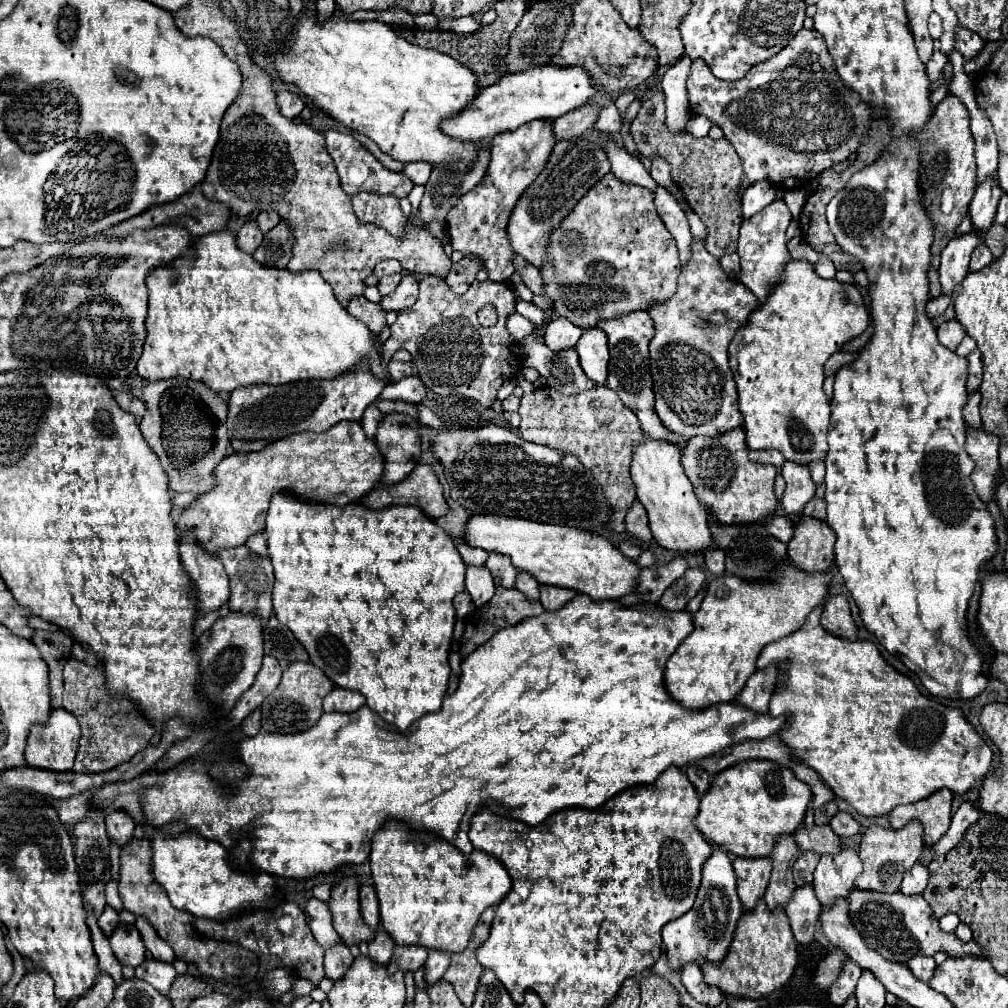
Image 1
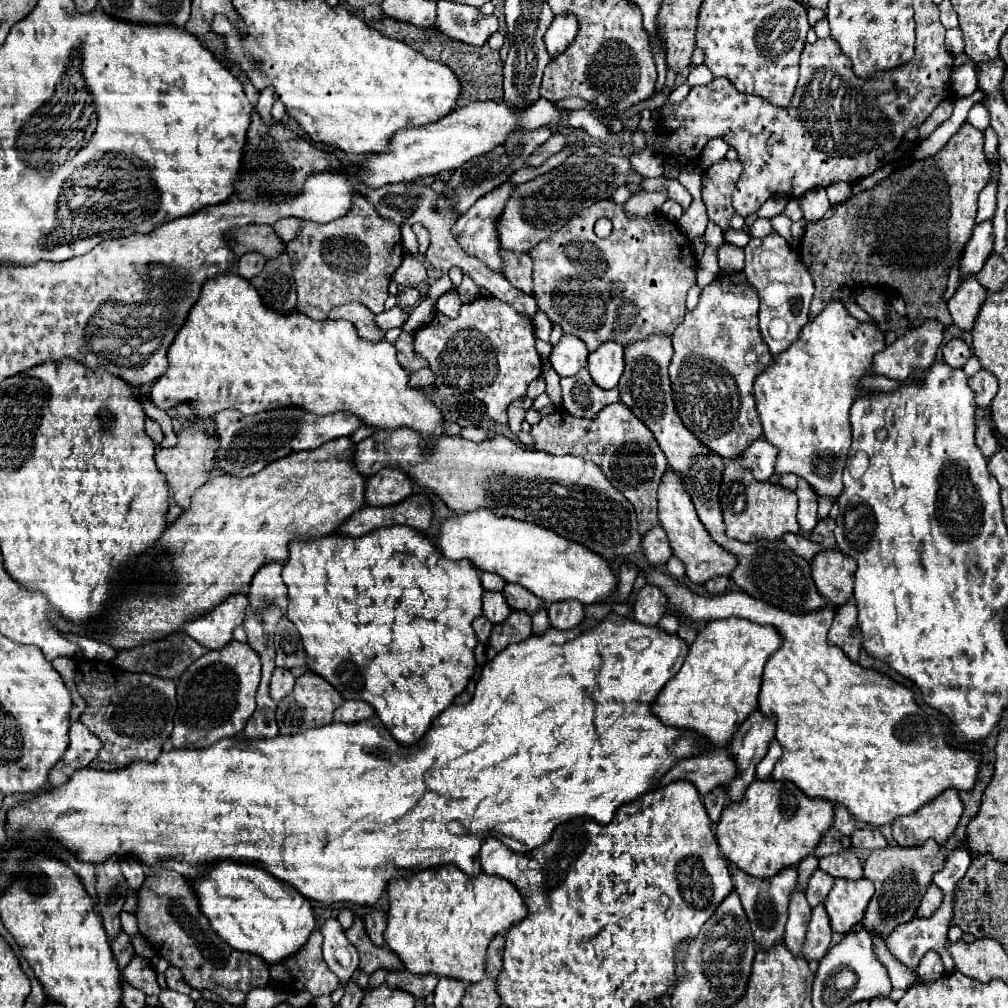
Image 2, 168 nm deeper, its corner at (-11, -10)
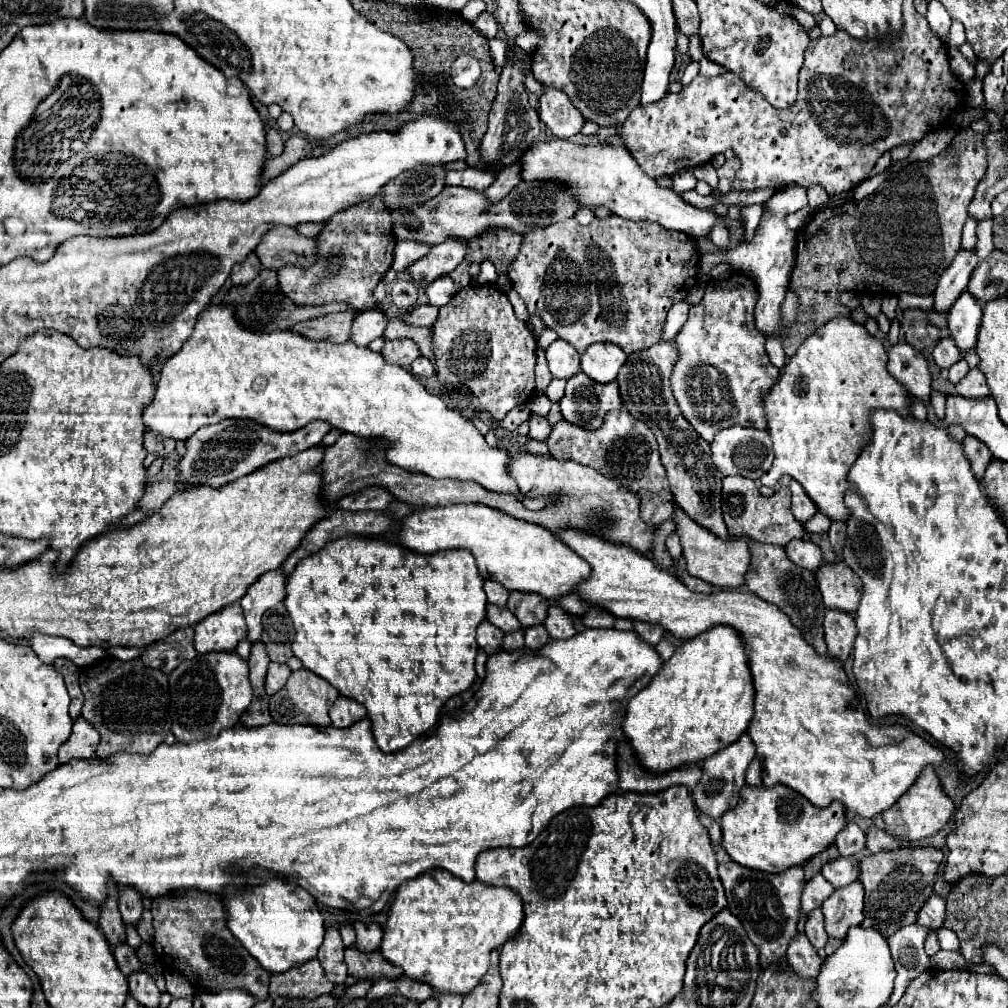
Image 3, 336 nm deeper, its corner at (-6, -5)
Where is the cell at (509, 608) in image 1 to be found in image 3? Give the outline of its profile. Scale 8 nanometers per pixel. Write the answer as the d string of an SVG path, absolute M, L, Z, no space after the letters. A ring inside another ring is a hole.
M514 630L514 634L504 634L502 646L504 646L504 650L524 648L524 630Z

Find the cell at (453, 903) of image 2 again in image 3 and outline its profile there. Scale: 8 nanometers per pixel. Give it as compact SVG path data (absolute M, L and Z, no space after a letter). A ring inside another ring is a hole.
M434 868L398 886L396 898L388 912L380 952L384 954L386 960L400 966L406 976L426 982L436 990L464 996L488 972L490 950L500 948L508 938L512 938L522 926L522 920L524 920L522 898L508 886L486 886L484 882L478 880L468 884L442 868Z

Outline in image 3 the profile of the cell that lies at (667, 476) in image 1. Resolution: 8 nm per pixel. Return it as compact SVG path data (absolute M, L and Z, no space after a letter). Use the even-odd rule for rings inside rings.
M674 504L672 520L676 522L676 534L680 536L680 544L682 544L684 560L686 560L686 572L690 576L698 576L700 580L706 580L708 584L718 586L718 588L736 588L744 582L744 574L750 564L750 550L742 538L740 540L738 538L736 540L720 540L706 528L698 526L676 504Z

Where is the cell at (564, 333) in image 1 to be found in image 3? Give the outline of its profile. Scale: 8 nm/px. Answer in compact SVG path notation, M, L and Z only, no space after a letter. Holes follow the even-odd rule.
M560 338L546 348L546 360L554 378L570 378L580 372L580 354Z

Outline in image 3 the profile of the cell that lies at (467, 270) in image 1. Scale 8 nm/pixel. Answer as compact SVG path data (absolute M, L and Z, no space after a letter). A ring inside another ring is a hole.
M424 304L424 306L416 306L410 314L406 314L402 320L406 324L414 324L414 326L428 326L432 328L432 324L436 322L438 318L438 310L436 306L430 306L430 304Z

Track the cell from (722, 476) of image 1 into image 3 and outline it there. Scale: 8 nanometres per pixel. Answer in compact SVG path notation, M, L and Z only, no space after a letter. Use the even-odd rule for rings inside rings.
M728 476L722 484L722 512L730 536L750 536L756 542L768 542L776 546L788 544L792 538L802 538L804 528L790 512L790 490L780 488L772 496L762 496L754 480Z

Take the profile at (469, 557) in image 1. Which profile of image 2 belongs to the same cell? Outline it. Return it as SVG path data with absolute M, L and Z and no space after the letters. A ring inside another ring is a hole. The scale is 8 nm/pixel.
M481 571L481 583L485 591L501 591L505 587L505 581L499 579L499 575L491 575L487 571Z

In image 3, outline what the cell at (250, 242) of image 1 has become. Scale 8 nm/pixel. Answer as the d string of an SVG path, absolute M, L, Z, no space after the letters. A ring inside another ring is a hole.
M248 254L244 262L240 264L234 264L232 266L232 274L230 274L230 280L232 284L248 284L250 280L254 280L258 276L258 272L262 270L262 264L258 262L256 254Z

